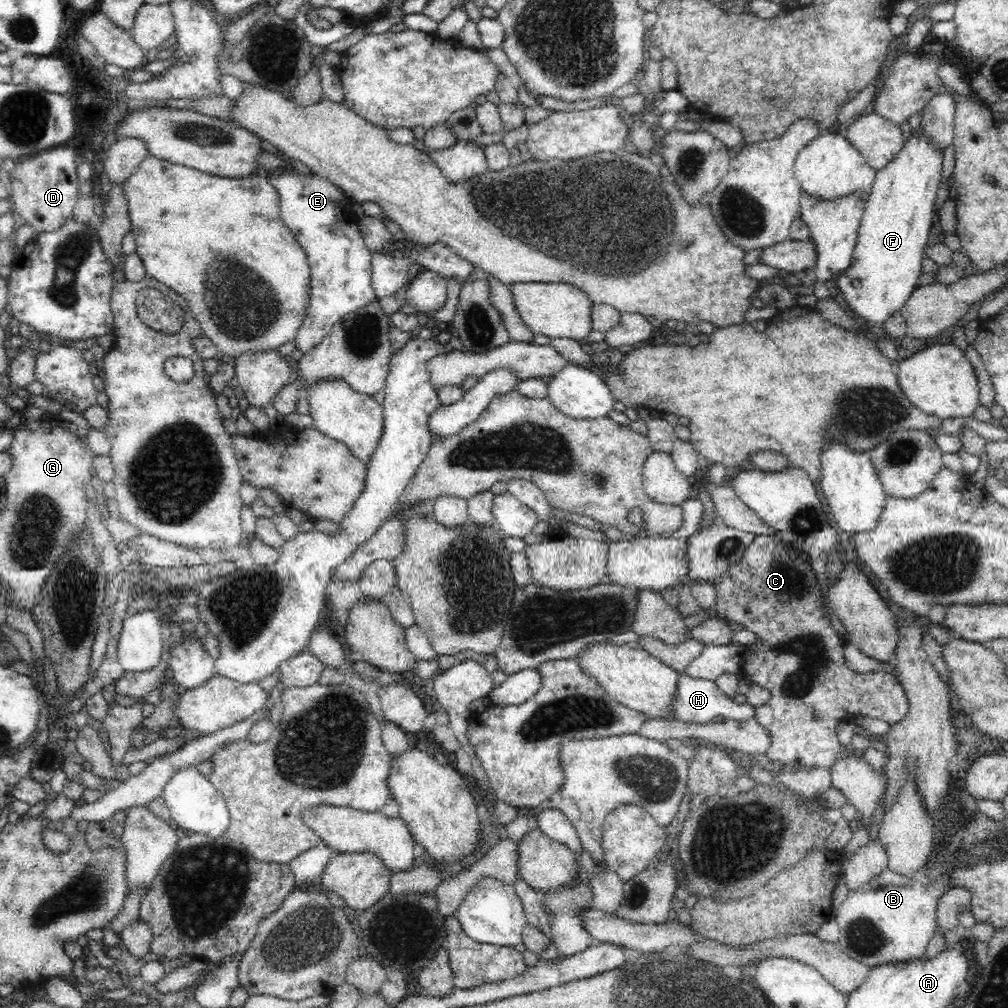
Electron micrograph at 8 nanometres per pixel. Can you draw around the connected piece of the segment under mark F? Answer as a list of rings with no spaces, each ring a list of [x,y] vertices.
[[[921,129],[905,142],[904,148],[894,157],[894,161],[876,171],[876,182],[865,202],[859,224],[852,262],[843,273],[838,274],[836,280],[846,306],[872,328],[883,328],[883,324],[890,317],[900,313],[914,289],[919,286],[918,279],[924,273],[926,242],[934,218],[934,201],[941,185],[942,162],[942,155],[932,147]]]

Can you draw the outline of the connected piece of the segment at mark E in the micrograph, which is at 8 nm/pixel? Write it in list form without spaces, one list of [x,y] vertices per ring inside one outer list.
[[[275,168],[266,178],[274,190],[278,191],[281,219],[297,237],[297,241],[306,252],[311,268],[308,314],[294,338],[295,348],[305,355],[332,332],[333,326],[344,315],[356,312],[378,300],[372,284],[373,252],[366,246],[365,237],[361,235],[361,229],[357,225],[358,217],[352,212],[354,202],[341,191],[341,188],[338,188],[337,184],[312,171],[310,175],[299,174],[295,169],[288,168],[285,173],[278,173],[280,172]]]

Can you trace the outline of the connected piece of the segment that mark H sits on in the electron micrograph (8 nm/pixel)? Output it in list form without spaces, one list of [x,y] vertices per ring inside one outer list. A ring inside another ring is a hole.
[[[688,674],[678,677],[677,696],[673,700],[673,718],[689,723],[708,724],[717,716],[722,719],[745,721],[755,718],[755,708],[738,704],[709,680]]]

